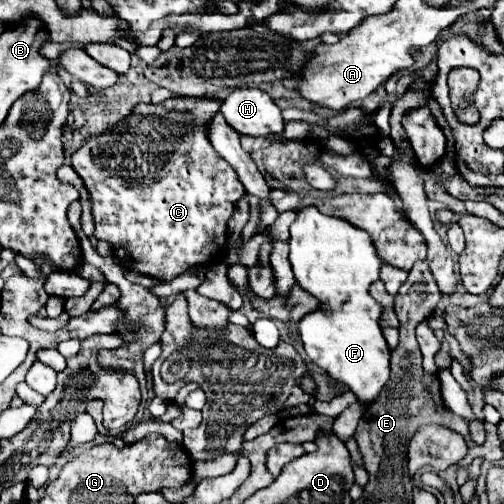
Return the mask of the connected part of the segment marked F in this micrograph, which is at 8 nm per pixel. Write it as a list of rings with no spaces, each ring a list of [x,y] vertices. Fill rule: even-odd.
[[[309,205],[297,213],[295,223],[291,225],[289,245],[291,245],[289,261],[295,273],[295,281],[321,301],[321,309],[305,315],[299,321],[299,335],[303,339],[307,355],[335,381],[349,385],[361,403],[369,405],[377,401],[383,385],[390,379],[390,351],[379,327],[381,305],[369,295],[369,285],[379,279],[379,269],[383,265],[369,233],[339,217],[323,215],[319,213],[319,209]]]

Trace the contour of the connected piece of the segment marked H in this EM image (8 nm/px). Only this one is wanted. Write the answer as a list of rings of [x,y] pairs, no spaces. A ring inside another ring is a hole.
[[[259,87],[235,89],[223,103],[221,113],[241,135],[267,137],[283,131],[285,121],[275,101]]]

